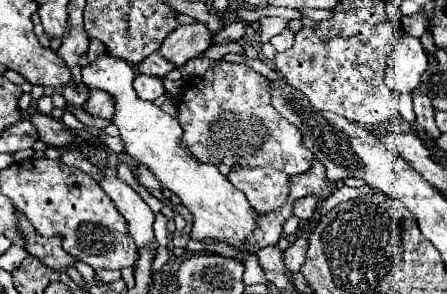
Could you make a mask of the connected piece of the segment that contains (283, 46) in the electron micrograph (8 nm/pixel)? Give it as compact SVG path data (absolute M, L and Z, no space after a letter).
M284 30L284 32L276 34L276 36L270 40L270 44L276 48L276 52L288 50L288 48L294 44L294 34L292 34L292 30Z

